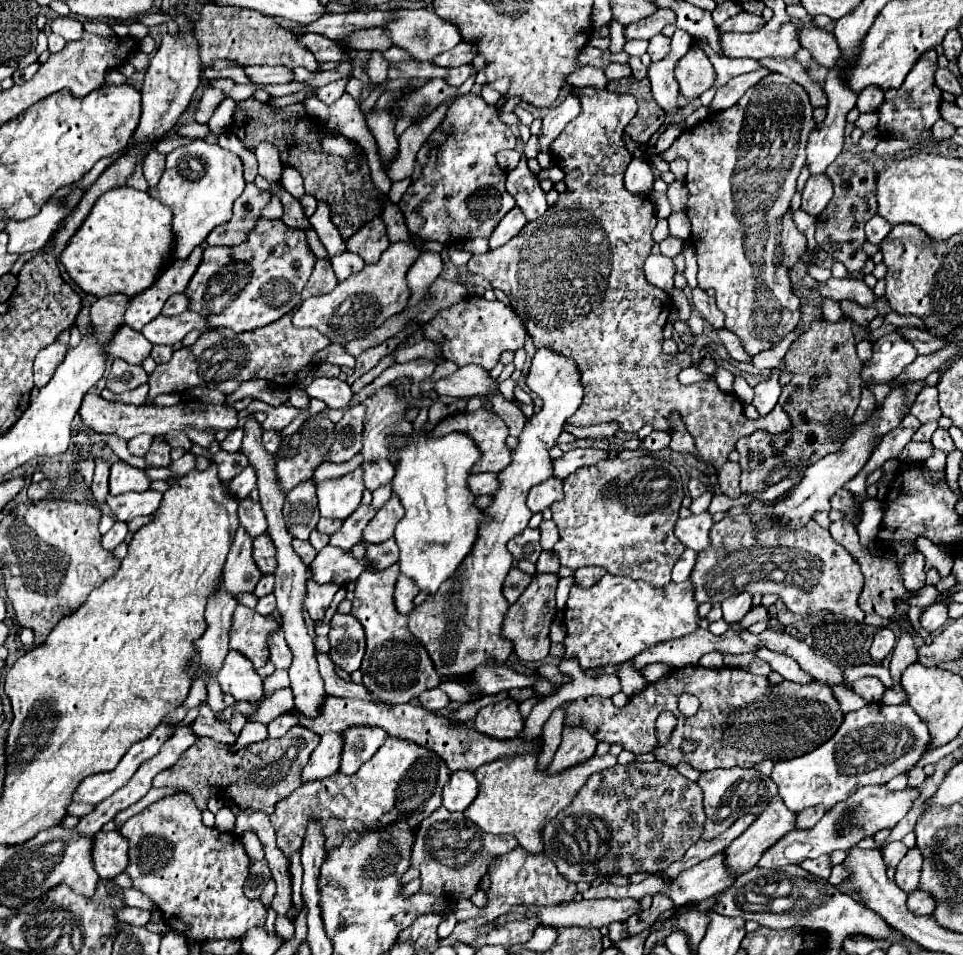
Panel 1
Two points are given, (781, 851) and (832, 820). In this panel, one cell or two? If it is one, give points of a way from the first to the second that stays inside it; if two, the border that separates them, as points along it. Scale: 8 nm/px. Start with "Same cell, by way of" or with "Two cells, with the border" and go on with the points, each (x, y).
Same cell, by way of (780, 849), (791, 838), (801, 838)

